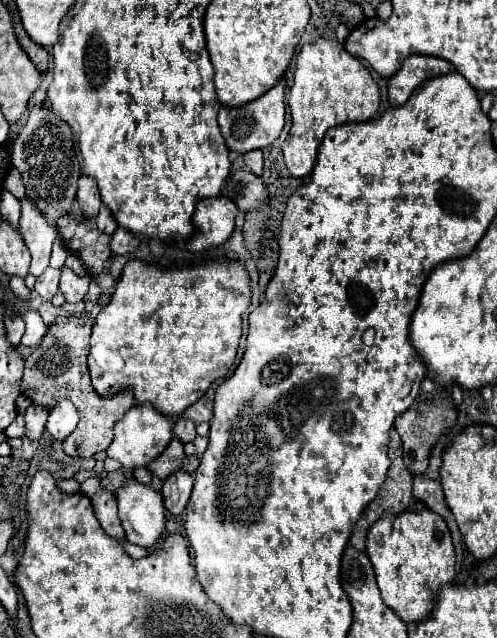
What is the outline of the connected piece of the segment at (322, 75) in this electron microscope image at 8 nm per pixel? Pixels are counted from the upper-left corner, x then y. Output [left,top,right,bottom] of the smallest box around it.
[282,37,380,177]

